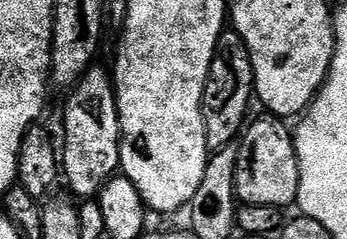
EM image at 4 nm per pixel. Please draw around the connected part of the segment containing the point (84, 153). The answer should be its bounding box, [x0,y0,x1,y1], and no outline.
[62,65,120,199]

